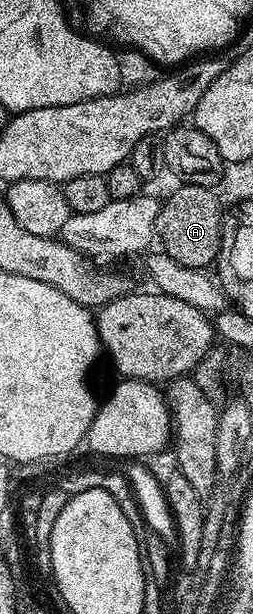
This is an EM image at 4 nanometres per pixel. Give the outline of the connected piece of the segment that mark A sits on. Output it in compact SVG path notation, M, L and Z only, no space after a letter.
M187 184L177 187L168 199L160 202L155 237L164 245L161 246L163 253L168 254L178 264L203 271L211 267L220 254L226 210L222 205L221 195L213 187Z

